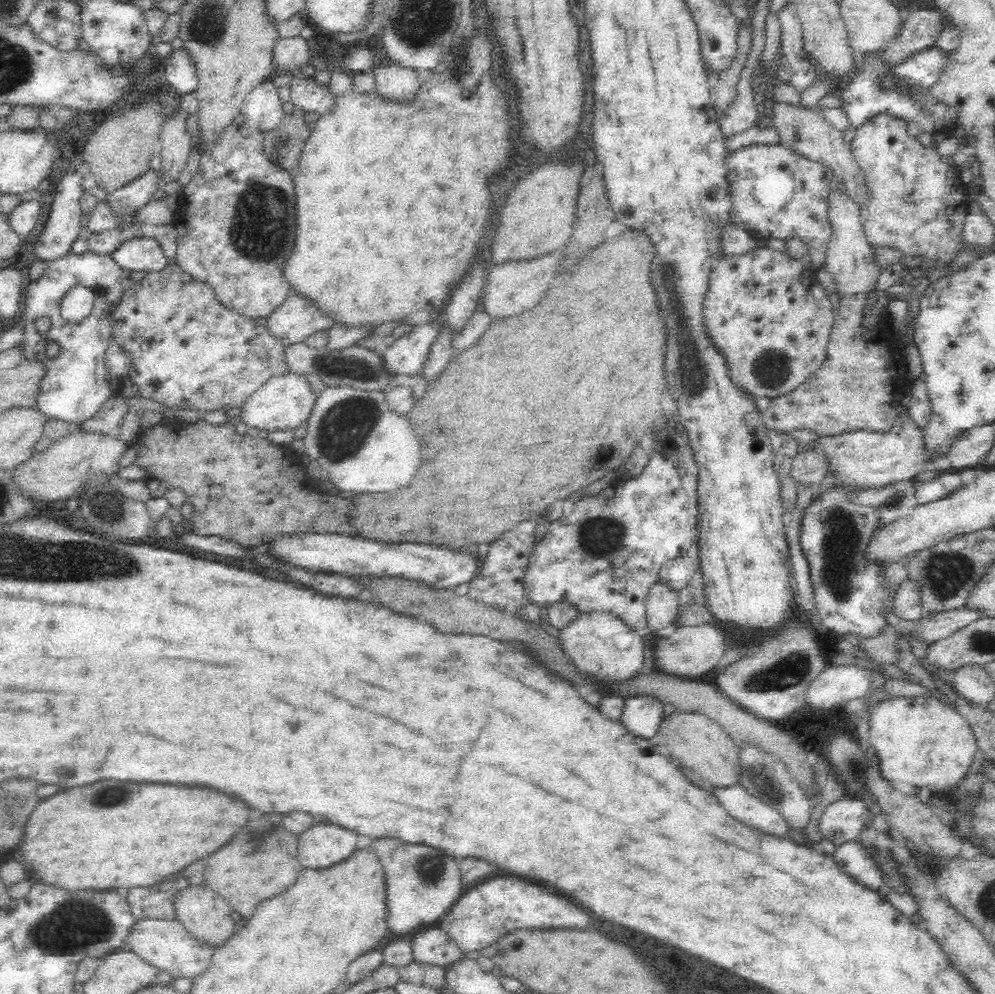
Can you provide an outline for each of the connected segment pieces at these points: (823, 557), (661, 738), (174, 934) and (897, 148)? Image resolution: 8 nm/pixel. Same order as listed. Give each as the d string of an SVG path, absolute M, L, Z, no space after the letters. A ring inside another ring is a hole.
M834 489L833 491L828 490L819 500L813 501L808 508L808 512L805 514L803 520L803 527L801 530L801 547L803 548L804 554L808 559L810 565L810 575L812 576L812 583L814 585L815 590L815 605L819 614L819 619L821 624L828 630L834 631L838 635L842 635L844 633L848 633L851 631L852 633L857 633L860 638L862 637L870 637L872 634L876 634L880 628L882 628L882 624L884 624L885 620L878 615L878 610L882 610L882 608L890 609L890 597L886 597L884 593L882 593L882 589L880 589L880 582L882 581L882 568L876 567L874 565L866 565L864 563L864 559L860 559L862 556L862 552L864 552L864 548L866 548L866 544L868 544L868 540L870 540L870 536L874 534L874 530L876 530L879 525L875 522L874 512L875 506L873 505L856 505L851 501L852 493L844 493L844 491L838 491L838 489Z
M674 712L661 722L658 734L650 740L666 746L684 767L691 768L698 776L716 786L728 787L742 782L741 747L721 725L698 713Z
M146 919L138 921L132 929L128 942L131 950L146 962L160 970L167 970L173 977L192 978L210 966L215 947L199 942L177 919L173 921Z
M880 113L855 127L851 153L864 178L864 199L859 205L860 222L870 246L895 248L900 251L902 257L918 258L920 260L918 269L928 277L934 270L936 272L952 266L956 258L968 250L968 246L976 246L965 242L964 227L954 228L952 222L948 222L952 214L950 212L944 214L946 212L944 208L948 206L944 196L948 196L954 186L958 192L960 184L965 184L966 176L952 162L941 161L941 154L935 147L928 147L916 136L908 134L904 123L904 119Z

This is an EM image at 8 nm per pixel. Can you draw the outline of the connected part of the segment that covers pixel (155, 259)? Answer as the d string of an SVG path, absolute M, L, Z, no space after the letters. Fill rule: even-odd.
M156 237L133 238L118 247L111 255L125 273L132 270L158 271L170 263Z

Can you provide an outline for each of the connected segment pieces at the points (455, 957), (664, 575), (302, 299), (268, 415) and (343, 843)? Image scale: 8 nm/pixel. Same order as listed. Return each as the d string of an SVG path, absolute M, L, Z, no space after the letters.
M438 926L414 936L415 960L426 965L438 965L445 970L465 958L465 952Z
M688 555L666 561L659 568L658 583L672 591L684 590L694 580L698 567L699 563L694 562Z
M298 290L290 292L282 306L267 318L270 333L286 345L304 342L314 333L330 331L337 323L332 311Z
M290 372L273 376L245 402L240 419L260 431L294 430L310 418L319 392L304 375Z
M320 823L298 836L298 860L306 869L324 870L342 864L357 850L361 839L338 825Z

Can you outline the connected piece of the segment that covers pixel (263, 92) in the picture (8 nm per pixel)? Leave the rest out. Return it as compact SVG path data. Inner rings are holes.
M269 79L252 87L248 93L240 110L245 124L260 132L274 128L283 112L278 87Z

